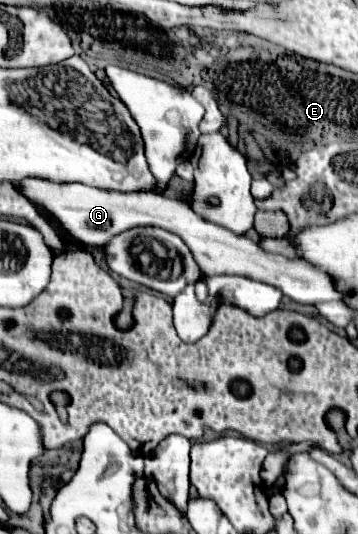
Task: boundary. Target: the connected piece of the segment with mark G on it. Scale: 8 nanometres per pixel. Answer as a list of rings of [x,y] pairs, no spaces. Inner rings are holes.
[[[25,179],[21,183],[21,193],[33,201],[35,205],[49,211],[67,231],[71,237],[85,245],[101,247],[113,235],[133,229],[133,227],[161,227],[169,229],[171,233],[179,235],[185,245],[193,251],[195,261],[203,269],[205,275],[243,275],[253,277],[255,281],[265,281],[283,291],[289,299],[315,305],[321,301],[341,301],[341,293],[335,291],[333,279],[301,259],[287,259],[277,253],[265,253],[257,239],[249,235],[237,235],[221,225],[205,221],[193,213],[189,205],[177,199],[169,199],[165,195],[155,193],[115,193],[115,191],[101,191],[87,185],[57,185],[43,179]]]

